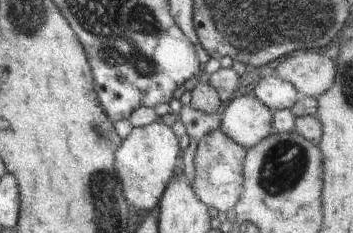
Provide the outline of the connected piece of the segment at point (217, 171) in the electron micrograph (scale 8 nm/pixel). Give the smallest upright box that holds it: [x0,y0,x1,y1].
[194,129,247,212]

